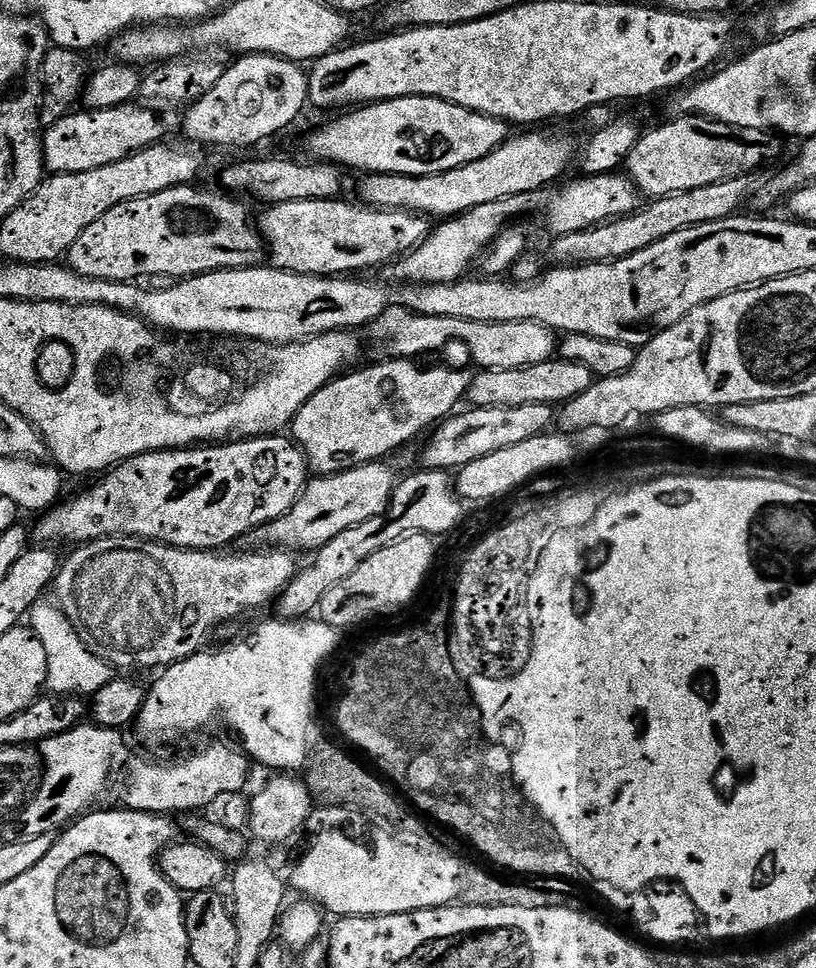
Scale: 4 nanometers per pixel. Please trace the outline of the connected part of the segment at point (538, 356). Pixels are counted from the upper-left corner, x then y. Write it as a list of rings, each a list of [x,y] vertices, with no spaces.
[[[387,308],[378,319],[367,325],[369,332],[376,340],[384,343],[387,355],[392,358],[420,358],[427,352],[436,352],[447,346],[451,340],[457,340],[468,347],[472,360],[480,370],[493,368],[494,370],[518,370],[526,366],[534,366],[538,362],[553,359],[558,352],[558,336],[552,329],[533,320],[519,320],[518,322],[470,322],[466,318],[438,318],[437,316],[418,316],[409,308]]]

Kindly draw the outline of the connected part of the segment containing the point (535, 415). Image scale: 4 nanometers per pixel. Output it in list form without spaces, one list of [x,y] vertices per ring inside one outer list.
[[[550,404],[469,407],[467,411],[457,411],[435,425],[432,441],[424,450],[425,469],[459,470],[470,462],[478,462],[478,458],[486,458],[486,454],[494,454],[494,450],[506,450],[506,446],[518,446],[526,438],[545,435],[554,424],[554,408]]]

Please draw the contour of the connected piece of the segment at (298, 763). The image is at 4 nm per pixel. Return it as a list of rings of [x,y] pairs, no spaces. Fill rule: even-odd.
[[[292,618],[275,619],[258,625],[245,640],[229,648],[220,648],[217,652],[201,650],[190,658],[167,665],[152,688],[150,684],[147,689],[134,731],[148,744],[168,744],[179,736],[210,727],[212,719],[221,716],[234,731],[240,732],[239,743],[255,763],[257,760],[268,768],[280,768],[276,770],[284,774],[303,773],[324,753],[336,752],[337,745],[324,737],[316,721],[316,679],[320,676],[320,667],[335,654],[341,633],[319,618],[303,622]]]

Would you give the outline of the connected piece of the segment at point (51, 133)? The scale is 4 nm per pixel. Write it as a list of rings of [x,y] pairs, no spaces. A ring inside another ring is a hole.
[[[133,102],[123,104],[121,108],[76,110],[58,122],[48,124],[42,132],[45,169],[52,174],[98,170],[98,166],[110,166],[110,162],[124,160],[143,148],[161,143],[167,137],[164,135],[168,132],[168,124],[152,108],[155,107]]]

